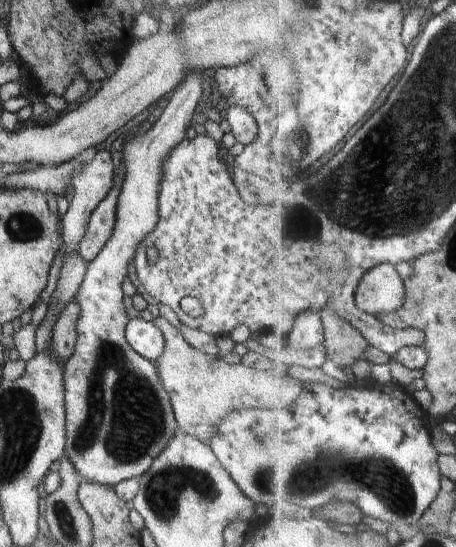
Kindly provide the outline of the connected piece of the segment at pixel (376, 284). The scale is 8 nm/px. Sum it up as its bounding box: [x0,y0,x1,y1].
[355,264,407,318]

